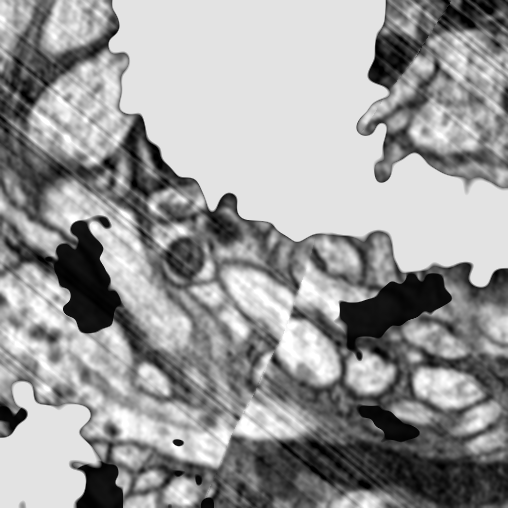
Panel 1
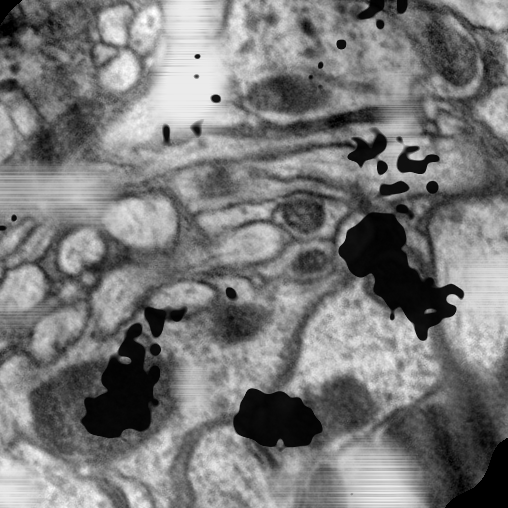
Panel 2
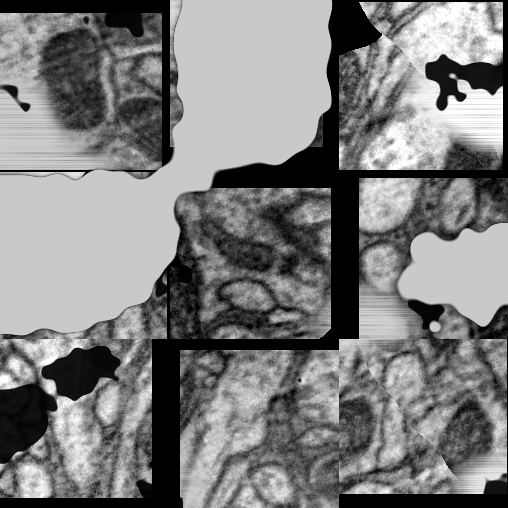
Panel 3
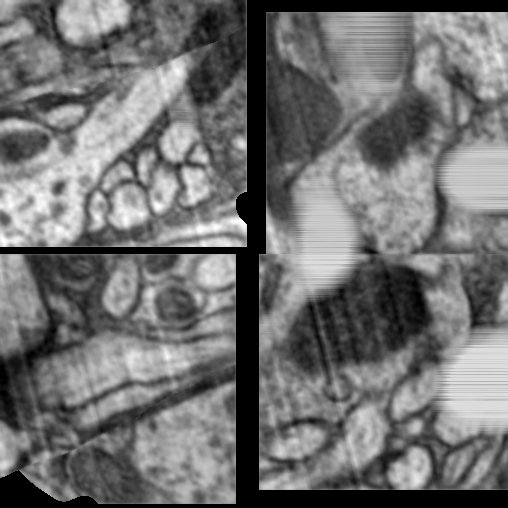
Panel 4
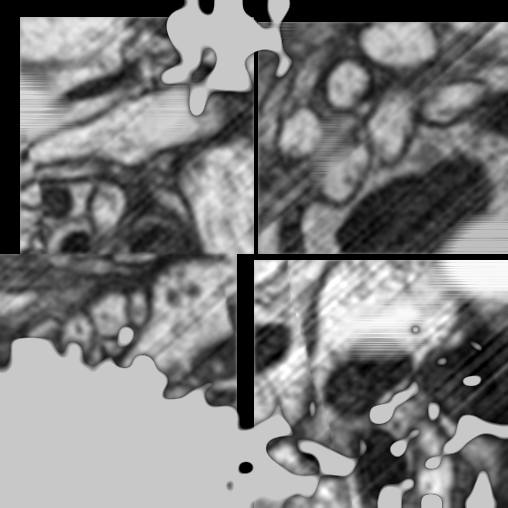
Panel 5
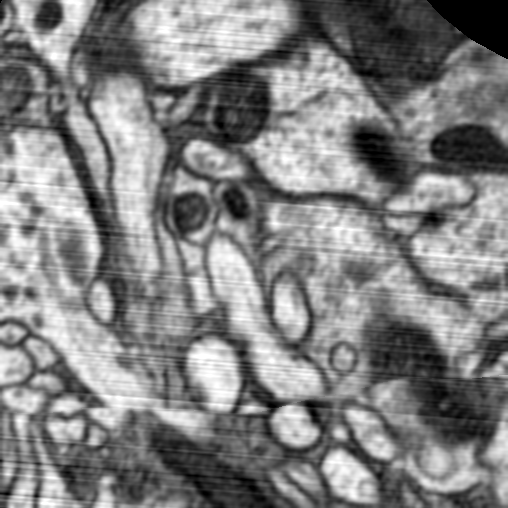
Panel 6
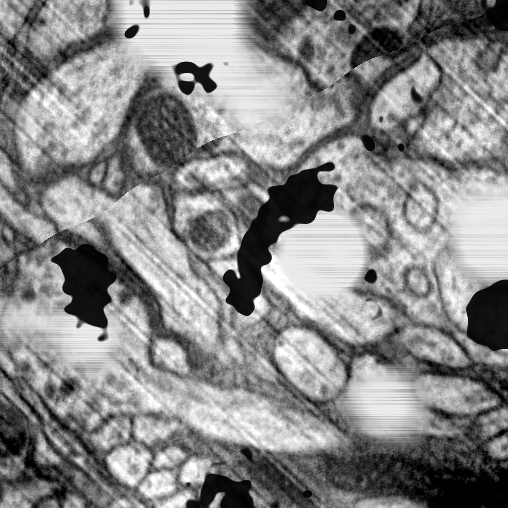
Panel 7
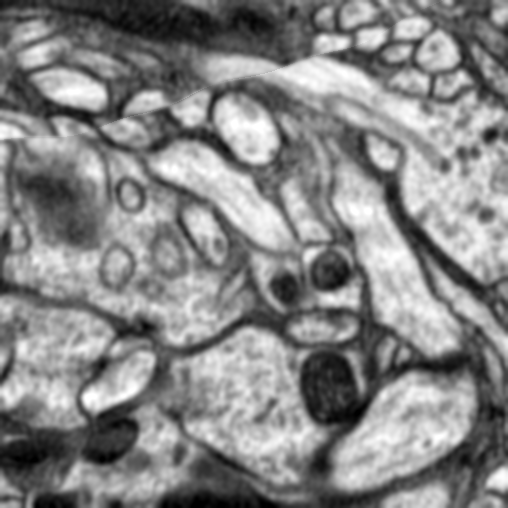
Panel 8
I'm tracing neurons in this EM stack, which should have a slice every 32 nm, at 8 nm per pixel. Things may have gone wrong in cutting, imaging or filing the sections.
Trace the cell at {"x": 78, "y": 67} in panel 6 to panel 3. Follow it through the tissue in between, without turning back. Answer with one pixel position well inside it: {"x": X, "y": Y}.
{"x": 213, "y": 363}

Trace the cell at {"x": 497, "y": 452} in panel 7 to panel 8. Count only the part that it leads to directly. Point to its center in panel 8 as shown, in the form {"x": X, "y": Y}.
{"x": 24, "y": 31}

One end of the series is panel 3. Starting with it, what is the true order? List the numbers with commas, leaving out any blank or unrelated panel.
3, 5, 2, 4, 6, 1, 8, 7

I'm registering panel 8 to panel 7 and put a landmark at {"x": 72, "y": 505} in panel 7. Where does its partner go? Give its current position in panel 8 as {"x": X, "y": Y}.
{"x": 501, "y": 17}

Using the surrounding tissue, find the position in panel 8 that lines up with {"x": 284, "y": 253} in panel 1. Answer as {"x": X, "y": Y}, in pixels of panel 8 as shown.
{"x": 232, "y": 261}

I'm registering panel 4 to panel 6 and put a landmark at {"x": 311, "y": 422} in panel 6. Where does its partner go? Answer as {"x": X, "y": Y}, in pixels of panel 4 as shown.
{"x": 406, "y": 455}

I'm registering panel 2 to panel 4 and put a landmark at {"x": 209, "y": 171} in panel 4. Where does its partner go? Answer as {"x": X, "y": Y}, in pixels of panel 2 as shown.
{"x": 96, "y": 34}

